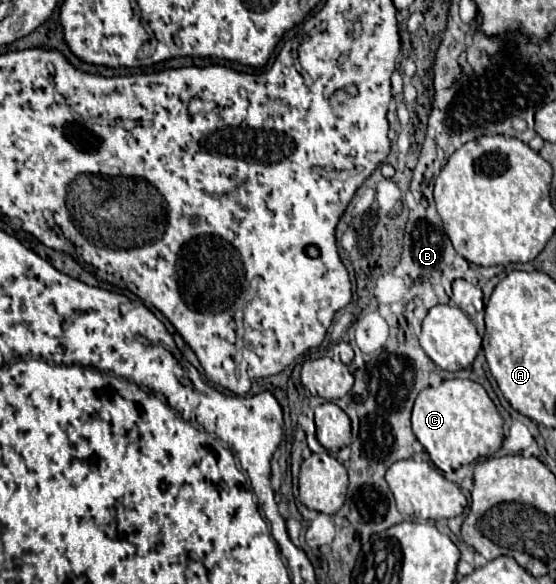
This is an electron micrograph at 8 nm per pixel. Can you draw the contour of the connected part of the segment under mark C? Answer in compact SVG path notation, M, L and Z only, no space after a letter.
M443 380L437 388L425 388L413 406L413 434L423 444L433 464L453 472L479 458L493 456L503 442L503 418L485 388L473 380Z

